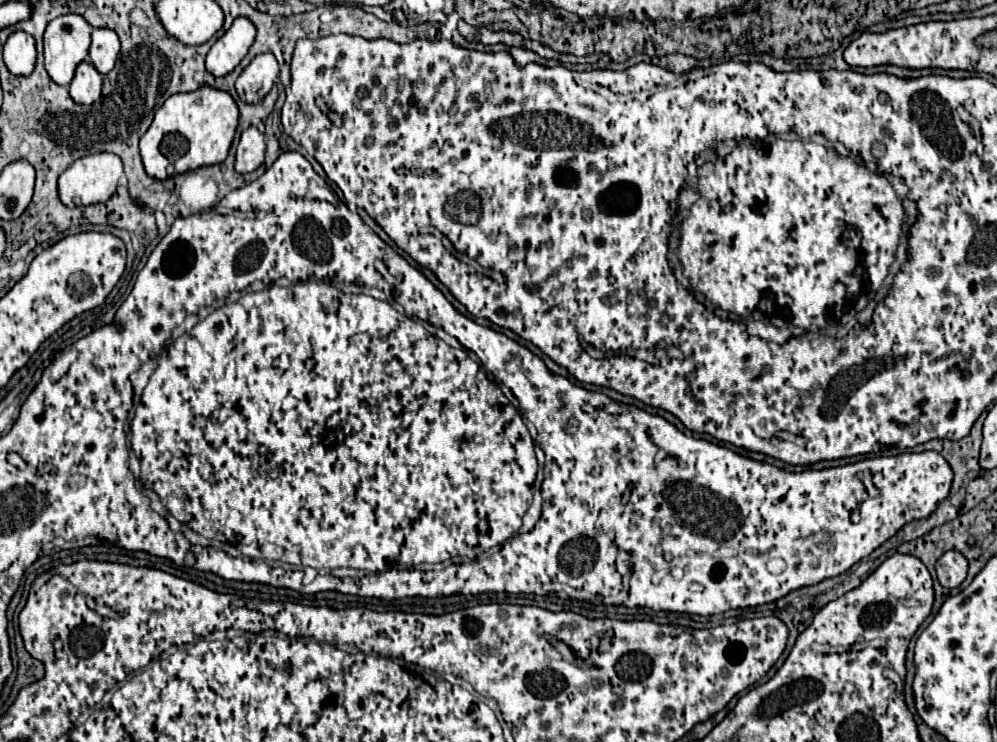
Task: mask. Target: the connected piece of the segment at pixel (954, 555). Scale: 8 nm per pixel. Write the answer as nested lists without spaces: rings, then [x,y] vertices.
[[[947,551],[937,559],[935,571],[943,587],[959,587],[967,577],[967,559],[959,551]]]

